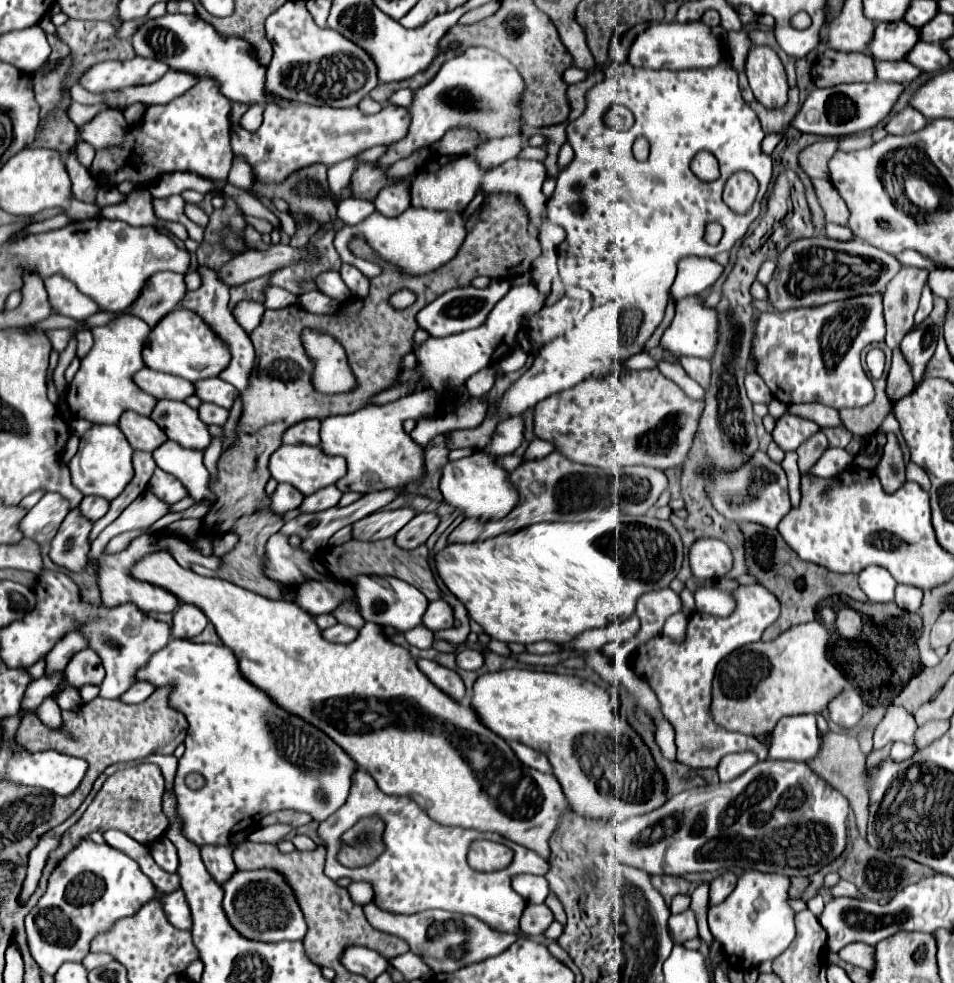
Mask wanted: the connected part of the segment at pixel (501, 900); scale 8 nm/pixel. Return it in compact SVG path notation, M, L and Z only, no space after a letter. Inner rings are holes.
M356 769L352 775L352 789L348 801L328 819L324 819L318 829L320 845L326 849L326 867L324 873L330 879L348 877L352 881L366 881L374 889L372 903L388 913L400 913L400 915L412 915L426 909L444 909L450 913L460 915L472 915L484 923L488 923L492 929L500 933L518 933L520 917L526 907L526 901L512 889L510 877L518 873L534 873L544 875L548 871L548 865L542 857L532 853L530 849L524 849L522 845L516 845L508 841L506 837L500 837L498 833L480 833L472 829L462 827L448 827L438 825L432 821L414 801L408 797L396 797L396 795L384 795L374 779L364 773L362 769ZM380 815L386 823L384 831L384 843L386 851L368 867L348 869L336 861L338 853L338 839L340 835L350 829L358 819ZM474 839L494 839L504 843L514 851L514 861L510 867L494 873L478 873L466 863L468 847Z

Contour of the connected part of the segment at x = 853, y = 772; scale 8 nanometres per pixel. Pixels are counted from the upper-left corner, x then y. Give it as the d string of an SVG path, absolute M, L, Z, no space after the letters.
M836 727L822 737L822 747L820 747L820 753L814 757L814 761L808 761L808 767L816 775L820 775L820 779L834 785L836 791L840 791L848 799L850 811L856 817L856 829L860 837L866 835L866 819L868 819L868 789L864 783L864 761L866 761L866 755L860 751L858 741L848 731L842 731Z

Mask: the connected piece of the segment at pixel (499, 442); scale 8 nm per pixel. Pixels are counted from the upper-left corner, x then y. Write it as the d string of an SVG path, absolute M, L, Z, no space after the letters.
M508 417L506 421L496 425L492 441L486 445L484 451L492 455L510 455L522 443L522 417Z

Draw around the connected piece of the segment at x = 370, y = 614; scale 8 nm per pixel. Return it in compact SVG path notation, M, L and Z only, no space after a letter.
M360 575L352 583L360 613L364 621L370 621L380 627L392 627L396 631L408 631L414 629L422 623L422 615L428 607L428 599L410 583L396 579L396 577L386 577L386 575Z

